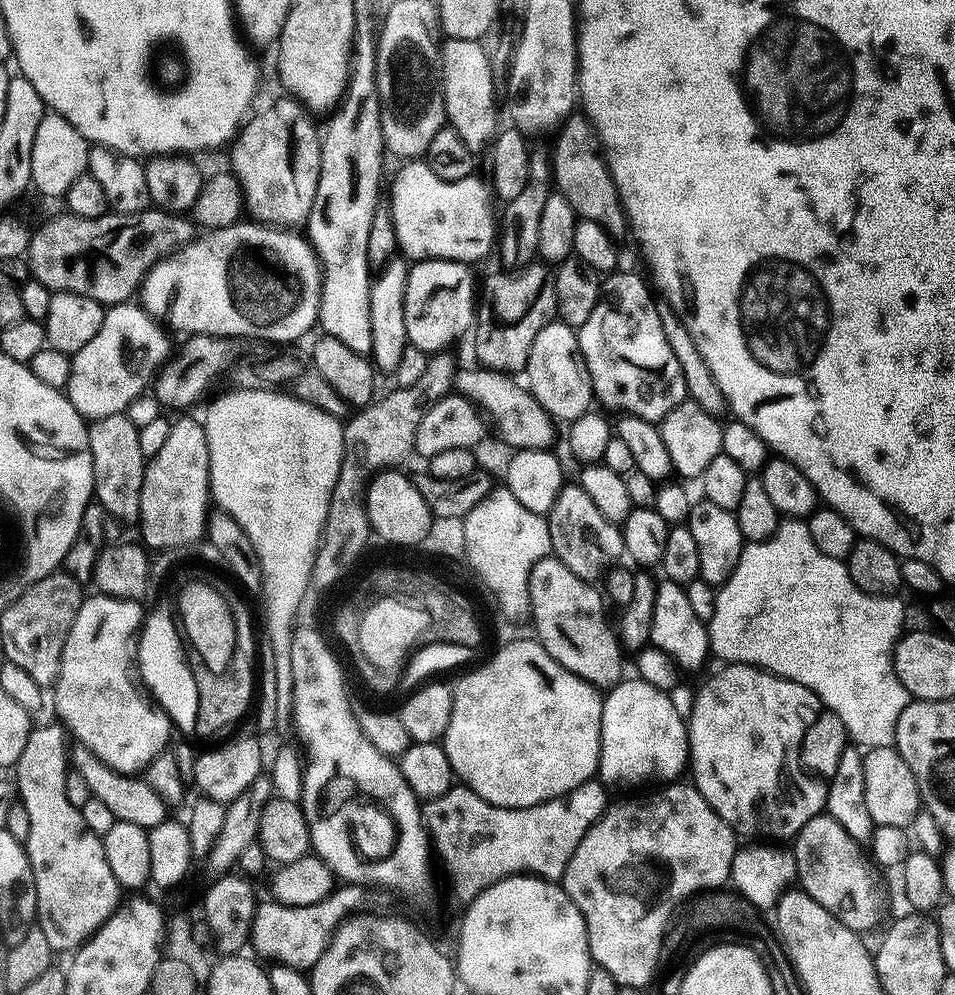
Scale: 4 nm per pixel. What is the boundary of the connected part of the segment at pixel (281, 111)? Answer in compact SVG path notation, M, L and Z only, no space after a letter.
M296 98L276 100L269 108L264 108L256 117L243 125L235 140L231 143L231 171L236 173L244 187L244 199L249 213L253 212L260 222L275 222L280 226L296 226L296 223L307 221L308 212L318 190L318 174L320 173L321 129L311 120L309 109Z

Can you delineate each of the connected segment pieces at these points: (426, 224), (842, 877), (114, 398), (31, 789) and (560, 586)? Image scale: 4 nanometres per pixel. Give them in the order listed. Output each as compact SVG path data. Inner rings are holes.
M420 158L409 159L405 164L408 165L392 184L390 205L399 251L413 261L473 262L491 252L493 255L498 244L498 212L492 209L489 185L476 174L460 181L444 181Z
M821 814L806 822L794 837L794 844L795 879L800 880L799 887L814 898L814 902L821 904L827 912L832 912L834 918L857 934L865 934L880 923L885 923L881 873L875 867L868 868L869 861L866 856L864 861L860 853L861 841L850 838L850 834L846 834L846 830L842 830L832 816Z
M129 302L111 305L105 311L104 321L98 334L94 334L94 338L90 338L90 342L86 342L86 346L82 346L82 350L78 350L71 357L72 370L68 379L66 395L68 401L74 406L74 410L78 410L81 416L89 421L106 418L110 414L118 414L119 412L127 413L128 407L147 388L149 391L150 385L155 381L156 373L164 367L169 359L167 334L169 335L162 327L161 321L144 311L139 303Z
M59 723L33 727L26 750L14 766L16 790L30 814L26 851L34 874L38 927L56 954L71 953L85 944L122 903L122 889L106 862L103 839L91 832L82 822L80 809L66 799L68 740L69 733Z
M549 554L530 570L529 598L530 620L536 623L535 639L548 651L550 658L597 690L611 690L620 683L625 675L625 653L613 625L611 628L604 617L606 600L600 588L578 578L570 566Z

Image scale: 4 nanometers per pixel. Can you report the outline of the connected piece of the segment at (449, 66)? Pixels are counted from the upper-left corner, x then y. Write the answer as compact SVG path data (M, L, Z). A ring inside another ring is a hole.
M454 40L443 41L440 48L440 75L444 90L444 114L447 123L457 132L458 138L466 144L473 154L489 147L490 141L498 131L496 124L496 80L492 77L492 60L483 48L480 40Z

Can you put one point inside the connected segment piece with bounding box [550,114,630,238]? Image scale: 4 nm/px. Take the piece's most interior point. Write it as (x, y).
(579, 171)

